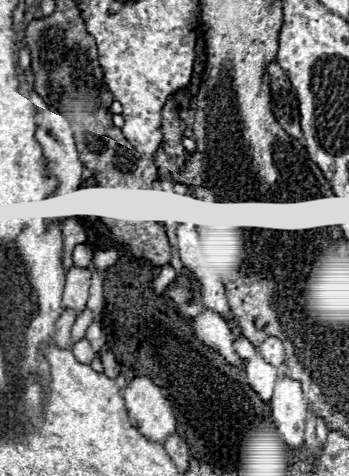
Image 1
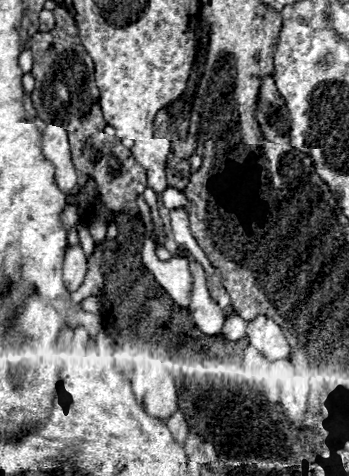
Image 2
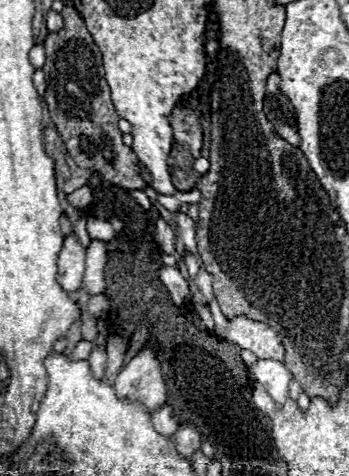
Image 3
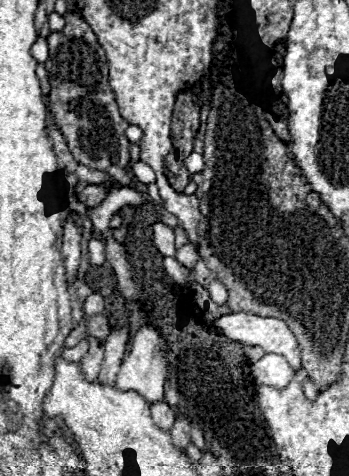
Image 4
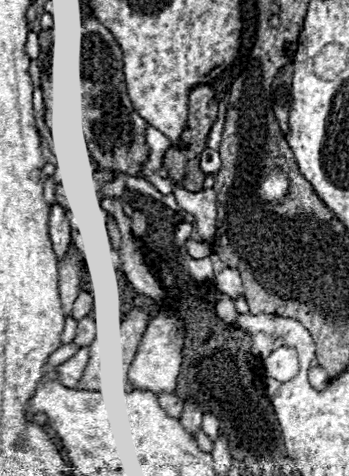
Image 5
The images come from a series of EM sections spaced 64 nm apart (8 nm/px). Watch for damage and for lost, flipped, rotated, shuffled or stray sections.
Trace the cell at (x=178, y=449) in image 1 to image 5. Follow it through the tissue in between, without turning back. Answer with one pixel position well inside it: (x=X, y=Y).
(x=172, y=406)

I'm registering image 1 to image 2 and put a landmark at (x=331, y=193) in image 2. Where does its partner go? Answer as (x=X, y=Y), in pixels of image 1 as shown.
(x=322, y=178)

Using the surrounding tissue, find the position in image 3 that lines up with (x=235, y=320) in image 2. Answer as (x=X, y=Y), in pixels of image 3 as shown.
(x=225, y=324)

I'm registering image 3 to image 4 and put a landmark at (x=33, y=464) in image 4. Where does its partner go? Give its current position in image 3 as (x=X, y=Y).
(x=28, y=469)

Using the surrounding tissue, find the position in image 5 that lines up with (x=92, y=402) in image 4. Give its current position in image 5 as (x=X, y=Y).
(x=78, y=404)

